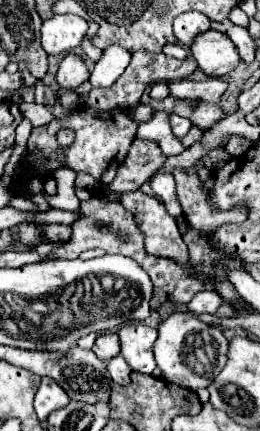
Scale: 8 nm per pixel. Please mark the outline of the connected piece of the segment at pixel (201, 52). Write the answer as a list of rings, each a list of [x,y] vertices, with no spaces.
[[[206,30],[204,34],[198,34],[196,42],[190,46],[190,52],[196,58],[198,68],[206,76],[214,78],[226,76],[240,62],[240,54],[234,42],[218,30]]]

